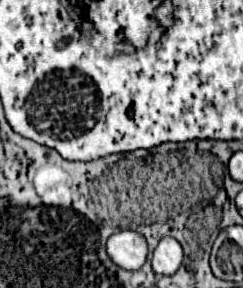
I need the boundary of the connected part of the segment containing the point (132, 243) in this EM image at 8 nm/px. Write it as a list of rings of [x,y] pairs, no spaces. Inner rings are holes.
[[[120,230],[108,238],[108,256],[114,264],[126,270],[138,270],[148,256],[148,244],[144,236],[132,230]]]

